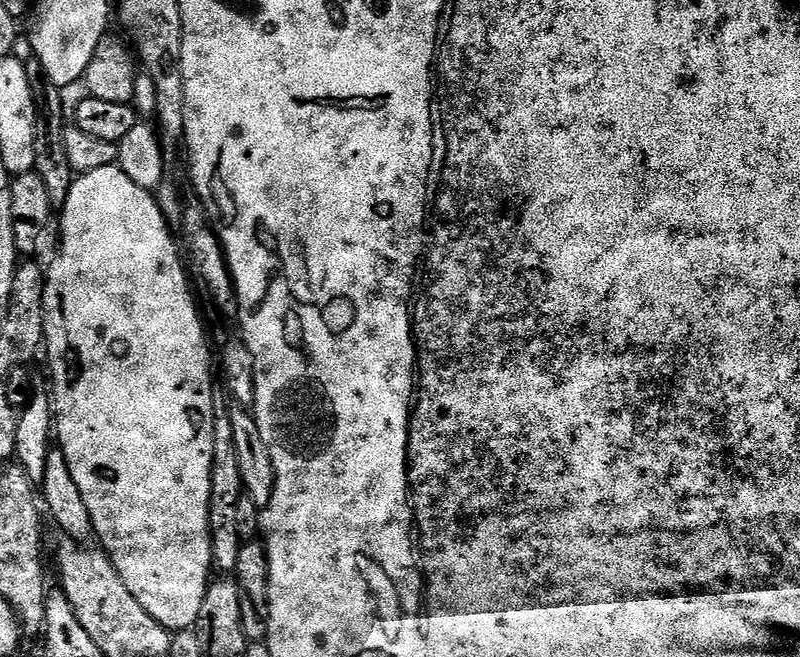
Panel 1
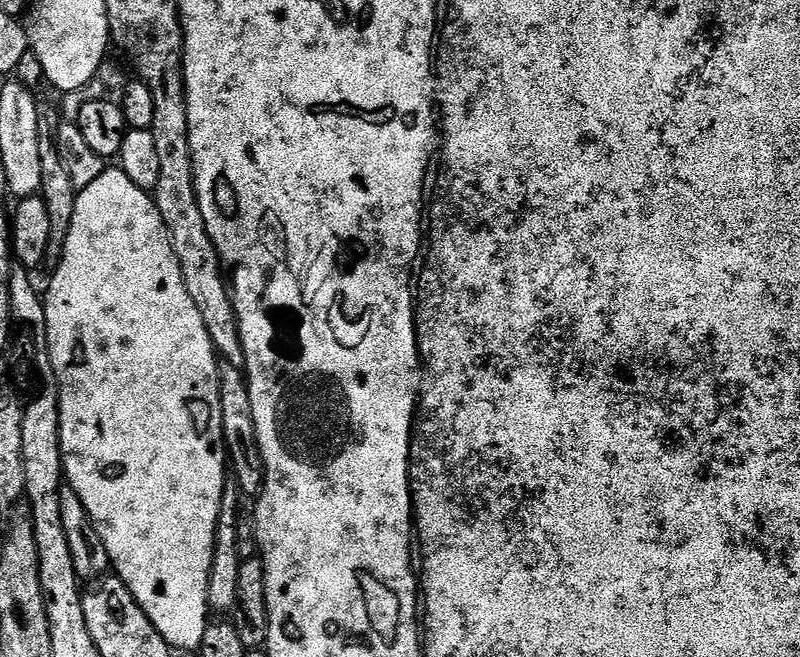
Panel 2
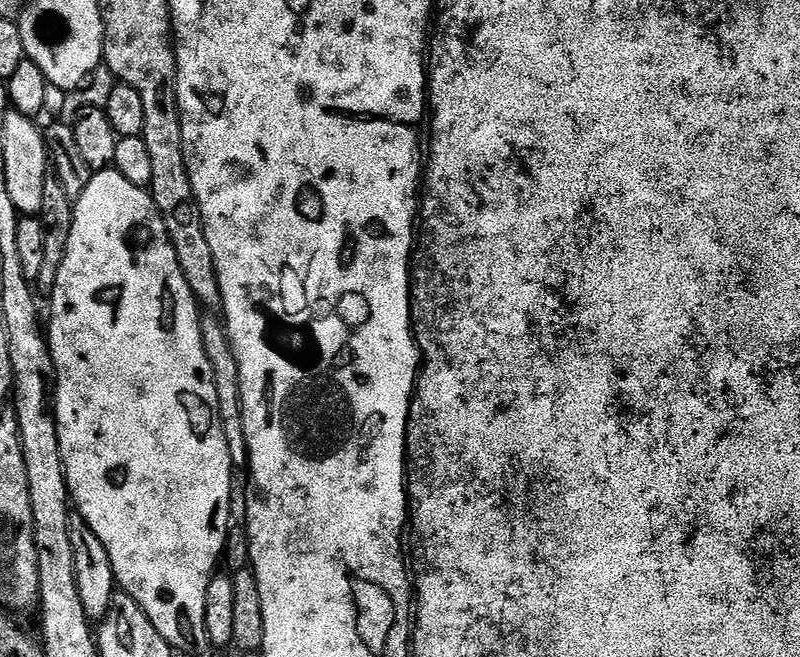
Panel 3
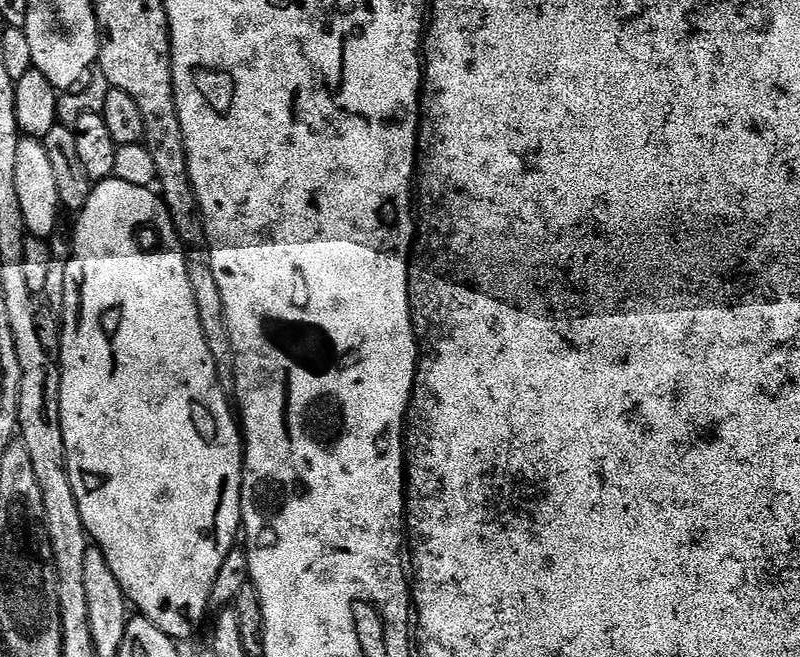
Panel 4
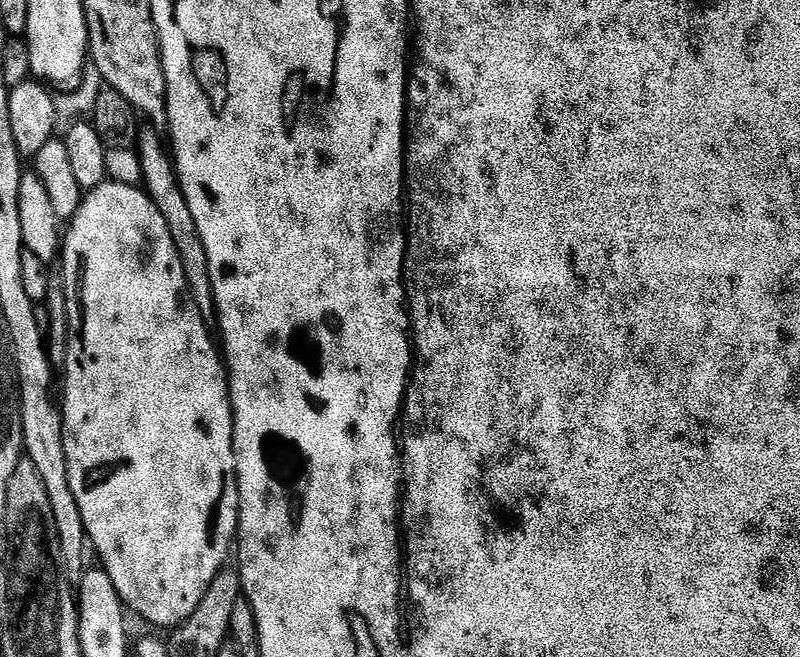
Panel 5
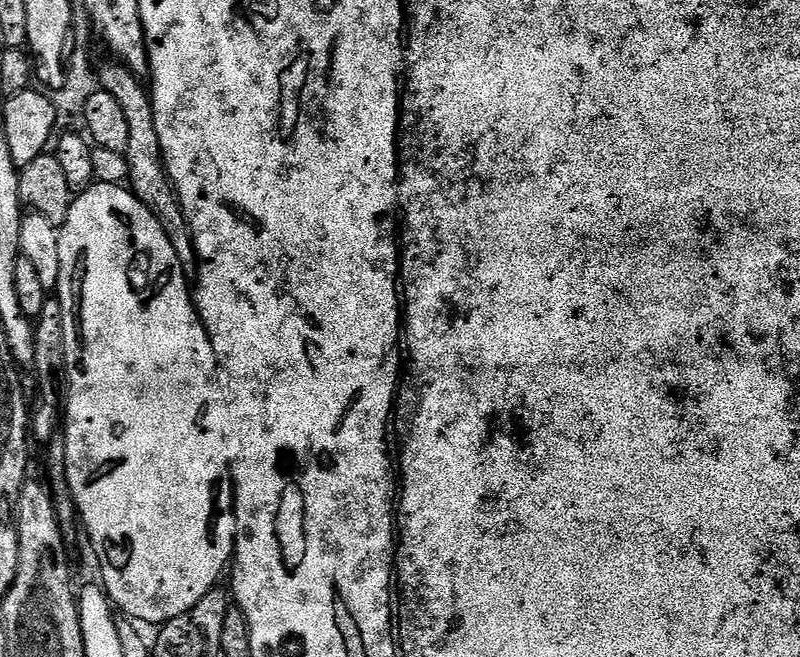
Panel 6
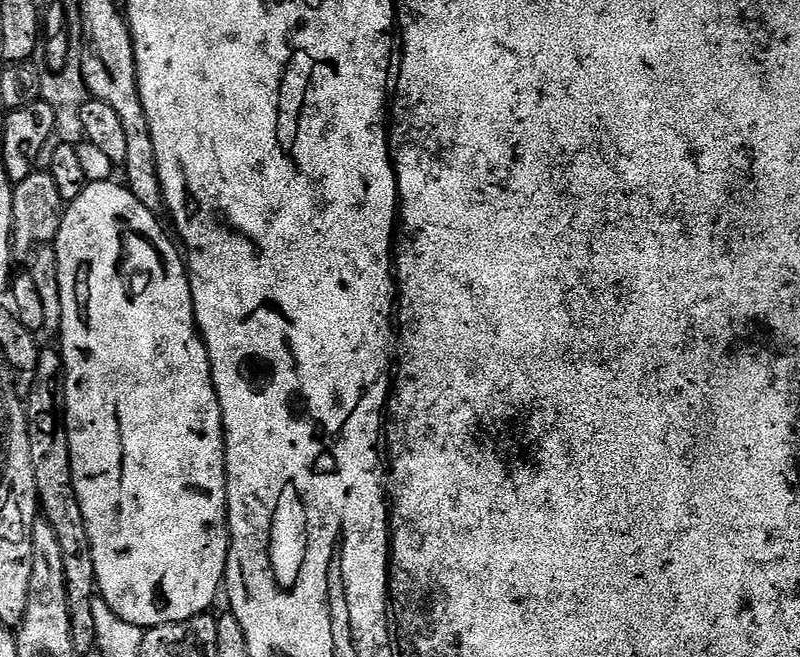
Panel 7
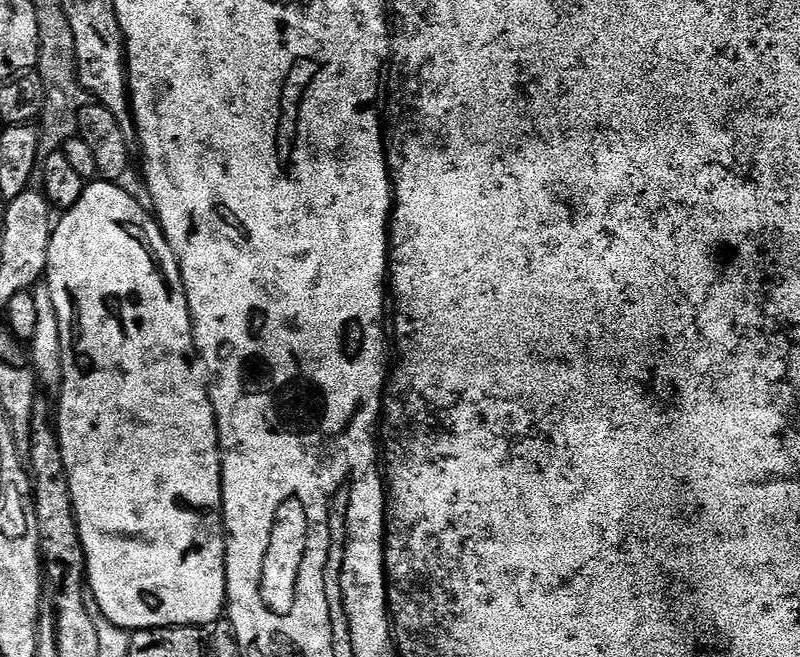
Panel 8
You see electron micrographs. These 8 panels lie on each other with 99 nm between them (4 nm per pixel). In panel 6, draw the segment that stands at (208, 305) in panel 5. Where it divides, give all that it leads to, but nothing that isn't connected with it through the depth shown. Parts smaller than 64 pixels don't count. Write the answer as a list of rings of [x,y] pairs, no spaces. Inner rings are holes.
[[[111,63],[99,65],[98,84],[103,91],[114,94],[114,99],[121,104],[122,111],[126,113],[126,123],[130,125],[130,146],[126,153],[130,191],[144,203],[150,214],[154,214],[154,218],[158,218],[162,230],[166,230],[166,238],[170,238],[170,246],[174,246],[178,254],[184,275],[193,277],[198,270],[196,243],[186,214],[180,205],[176,187],[172,185],[168,168],[164,165],[164,151],[162,142],[158,140],[158,126],[154,124],[154,110],[149,89],[145,85],[144,88],[140,85],[143,84],[141,77],[131,72],[125,64]]]

